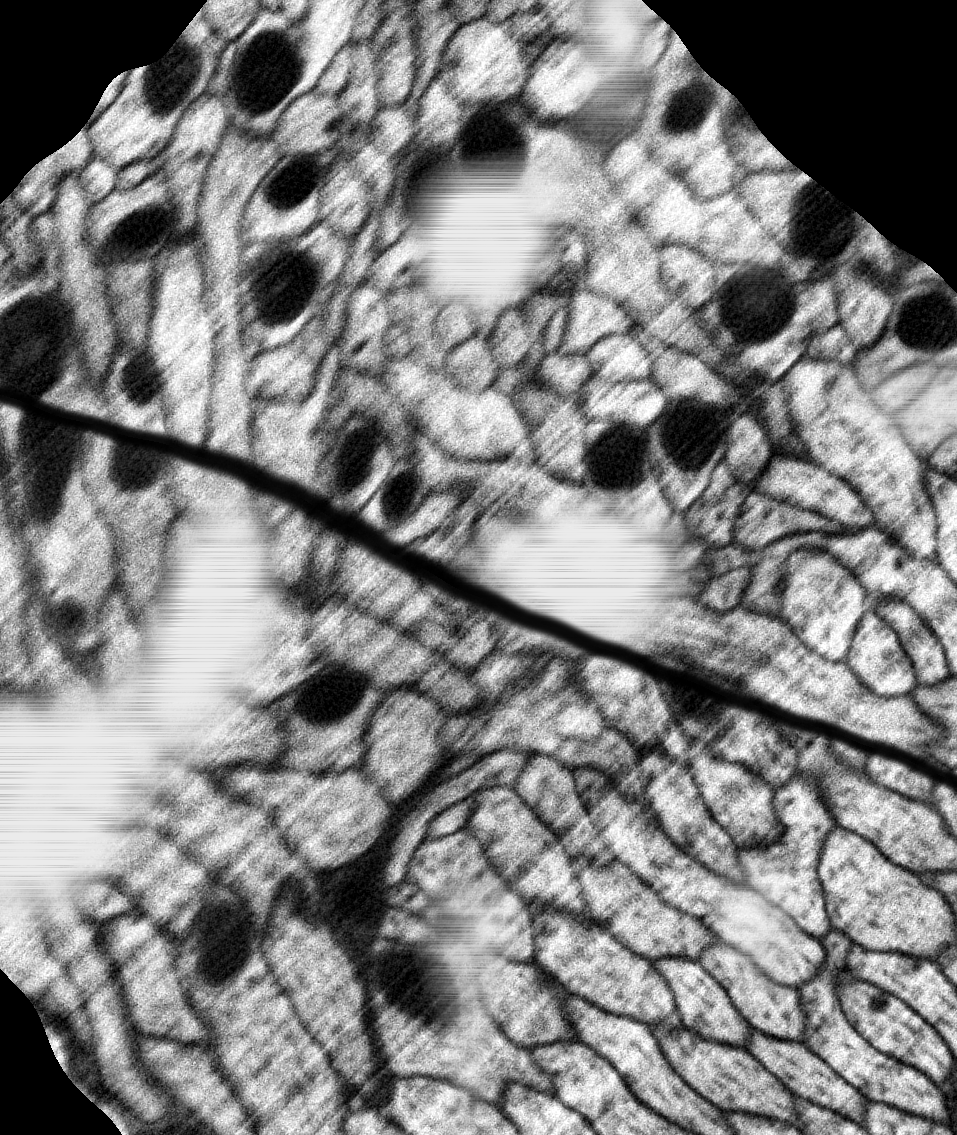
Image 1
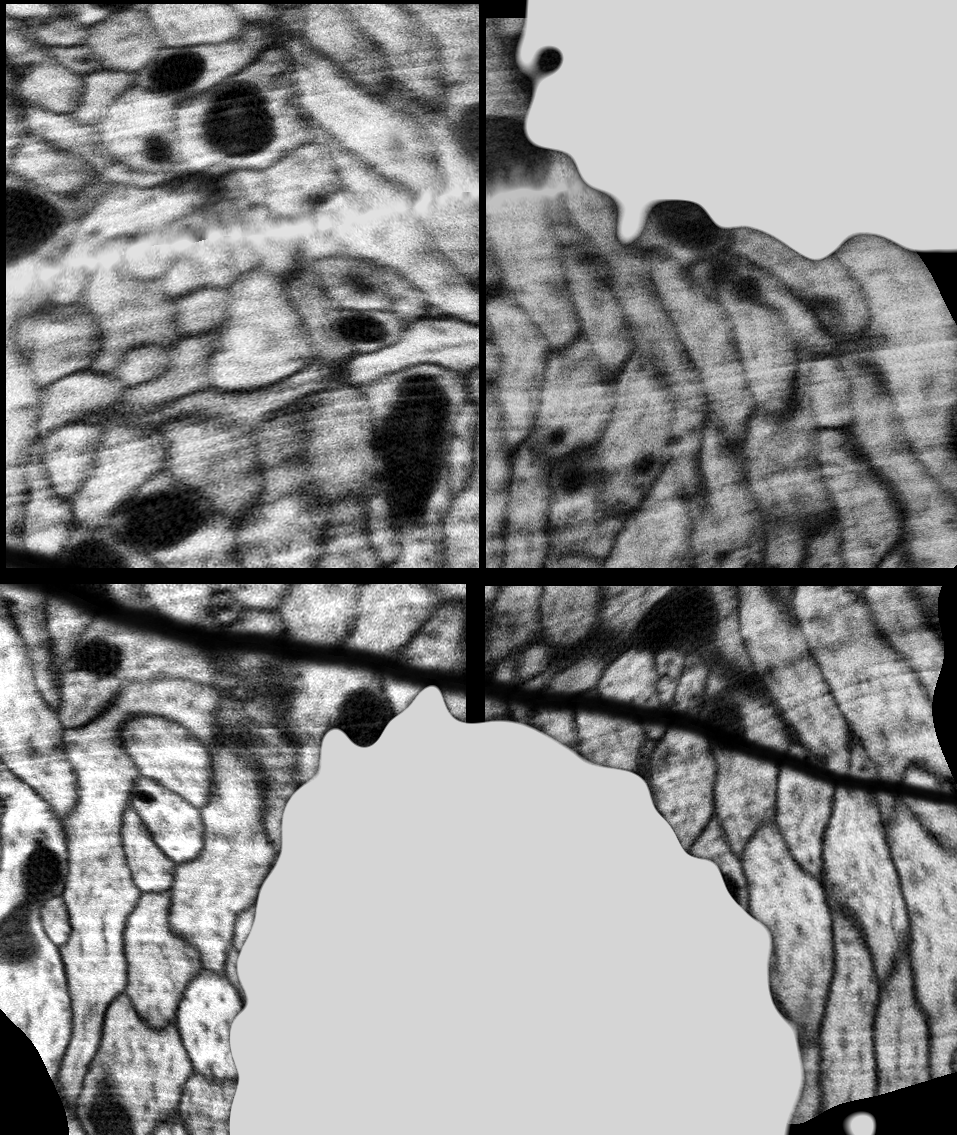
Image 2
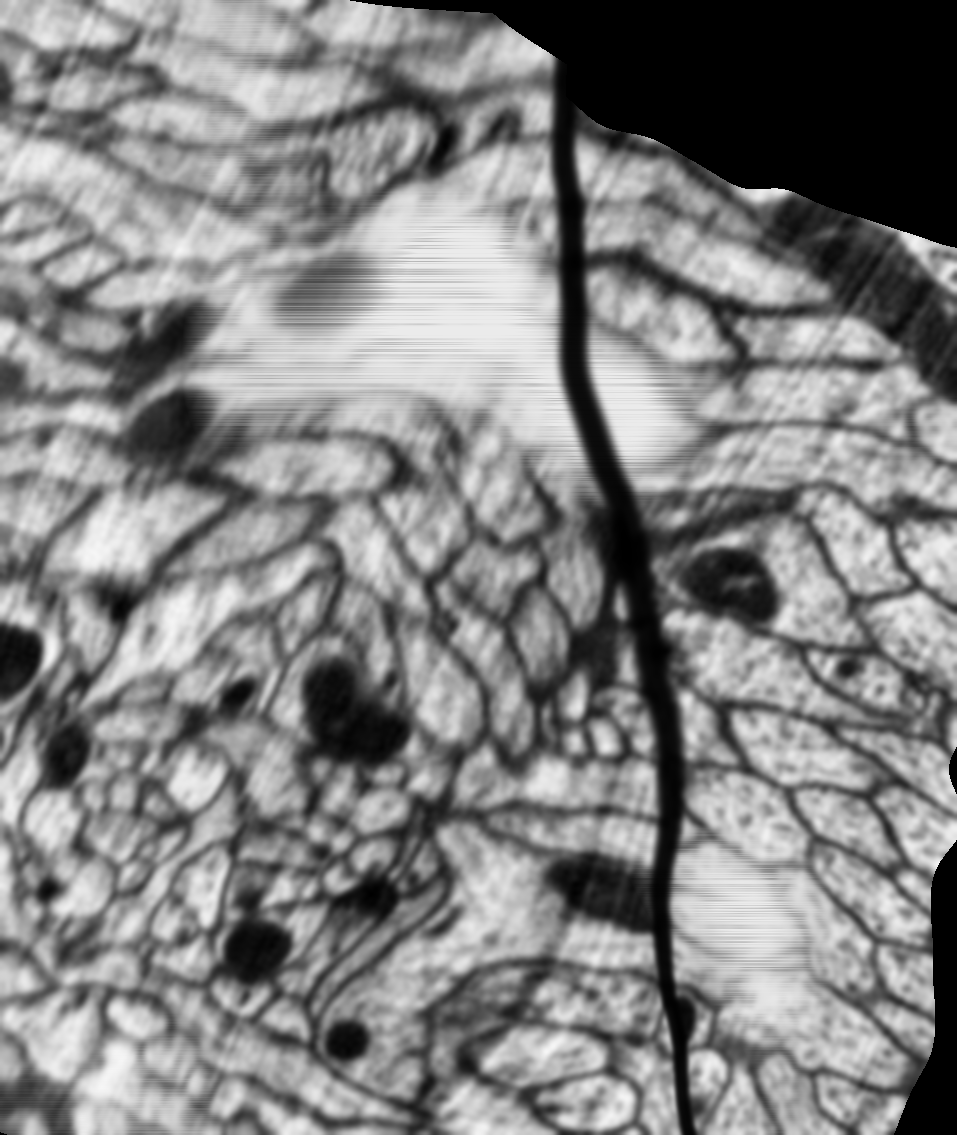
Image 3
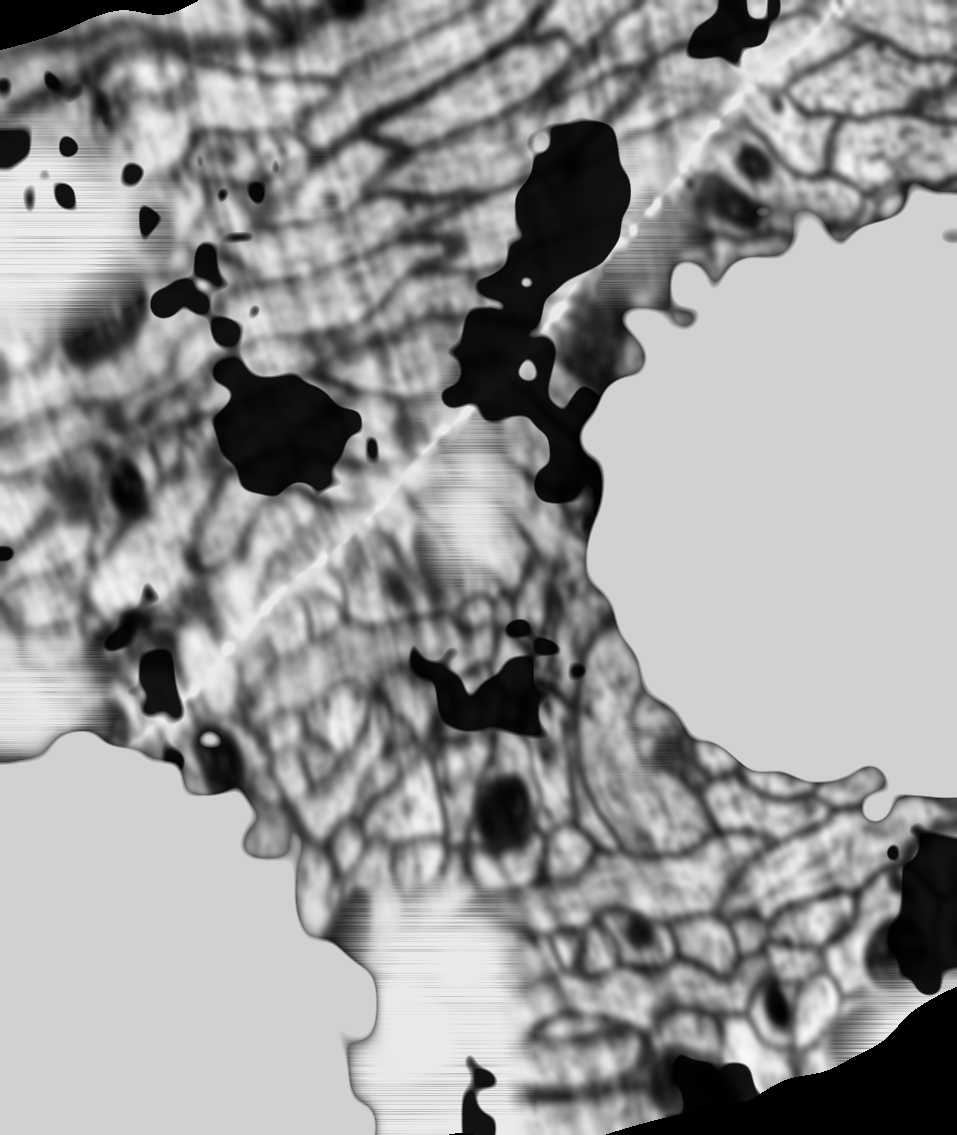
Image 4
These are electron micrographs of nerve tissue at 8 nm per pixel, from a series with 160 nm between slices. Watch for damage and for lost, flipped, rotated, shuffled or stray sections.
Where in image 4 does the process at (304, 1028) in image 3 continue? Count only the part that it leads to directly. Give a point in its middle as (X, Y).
(567, 847)

